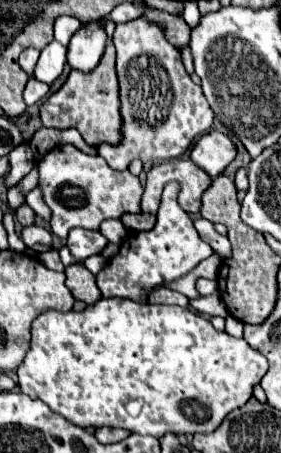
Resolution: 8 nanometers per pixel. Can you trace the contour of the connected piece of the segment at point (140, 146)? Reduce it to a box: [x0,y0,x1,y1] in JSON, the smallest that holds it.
[98,19,214,169]

